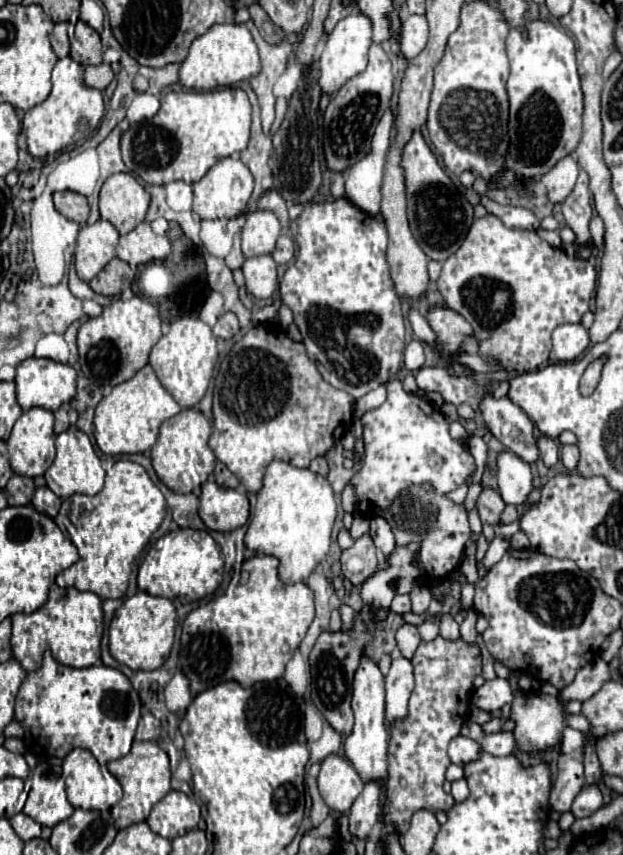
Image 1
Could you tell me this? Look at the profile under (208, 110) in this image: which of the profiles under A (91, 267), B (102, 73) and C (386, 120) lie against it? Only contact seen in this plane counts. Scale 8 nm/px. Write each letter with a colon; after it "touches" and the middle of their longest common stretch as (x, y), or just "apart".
A: apart
B: apart
C: apart

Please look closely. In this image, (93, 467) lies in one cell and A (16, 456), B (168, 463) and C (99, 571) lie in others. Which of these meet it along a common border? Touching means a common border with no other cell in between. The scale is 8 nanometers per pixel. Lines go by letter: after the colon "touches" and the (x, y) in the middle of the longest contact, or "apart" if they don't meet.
A: touches (55, 456)
B: apart
C: touches (85, 493)

